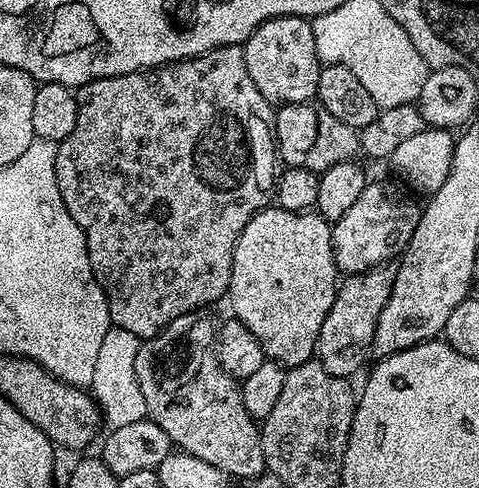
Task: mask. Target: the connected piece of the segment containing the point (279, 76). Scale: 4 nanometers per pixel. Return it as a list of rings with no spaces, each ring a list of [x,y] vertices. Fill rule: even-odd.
[[[307,17],[267,19],[245,40],[247,72],[259,87],[259,95],[274,107],[312,102],[319,87],[321,60],[315,51],[313,22]]]

